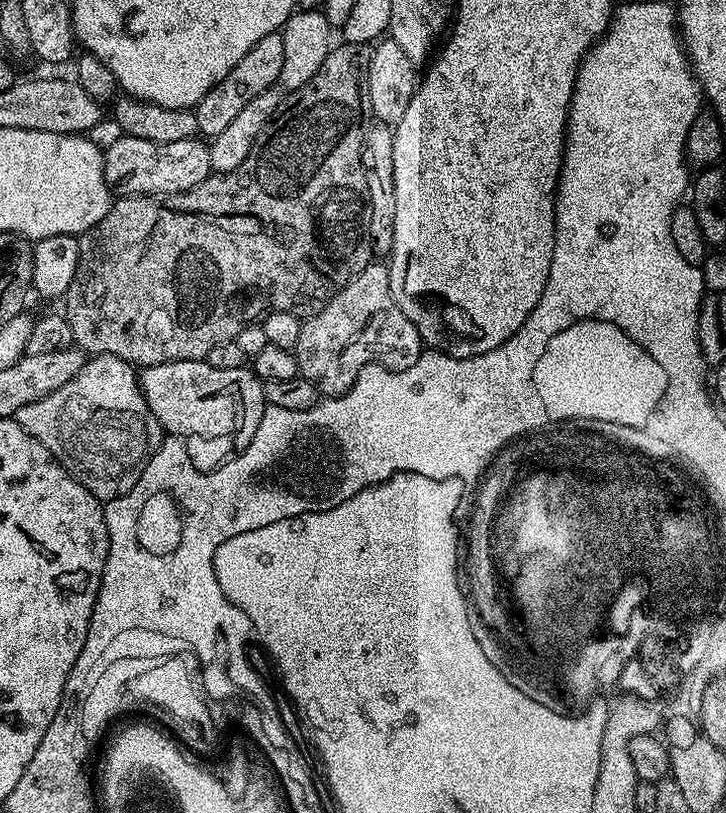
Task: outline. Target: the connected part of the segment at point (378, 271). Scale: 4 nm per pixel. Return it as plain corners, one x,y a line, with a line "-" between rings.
384,262
367,264
361,272
350,281
341,292
334,294
322,310
307,317
302,323
302,334
298,338
298,346
294,350
296,361
300,367
300,375
307,380
325,397
341,396
358,378
358,370
367,364
380,364
391,368
393,372
406,370
418,362
422,351
422,341
414,322
402,314
398,302
390,294
390,274
388,265

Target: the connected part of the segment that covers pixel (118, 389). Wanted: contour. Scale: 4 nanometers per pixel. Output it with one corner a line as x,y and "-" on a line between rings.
92,356
85,359
82,370
78,370
78,374
74,374
74,378
70,378
70,382
66,382
66,386
54,390
54,394
46,394
46,398
42,398
38,402
30,402
30,406
22,406
22,410
16,412
14,419
22,426
22,430
26,430
26,434
38,438
38,442
42,442
42,446
46,446
46,450
50,450
50,454
54,454
58,463
70,475
75,476
78,482
82,482
82,486
86,486
86,490
90,490
102,502
125,496
132,489
134,482
138,482
138,478
142,478
142,470
146,470
150,458
160,449
160,444
166,435
164,427
160,425
158,418
154,418
154,414
142,394
137,369
117,356

